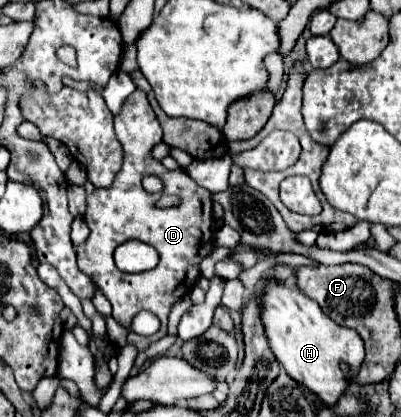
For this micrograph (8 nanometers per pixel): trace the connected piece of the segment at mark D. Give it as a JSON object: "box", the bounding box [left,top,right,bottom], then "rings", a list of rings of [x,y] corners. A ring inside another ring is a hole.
{"box":[77,90,213,352],"rings":[[[135,90],[125,102],[121,112],[115,116],[115,136],[123,146],[123,166],[117,172],[111,188],[95,190],[87,196],[87,212],[85,222],[91,230],[85,244],[77,246],[77,266],[81,272],[91,276],[91,280],[103,290],[107,300],[113,306],[113,318],[129,328],[133,316],[139,310],[149,310],[159,316],[161,328],[153,336],[139,336],[135,332],[127,334],[127,342],[137,348],[137,352],[147,350],[153,342],[167,334],[167,316],[171,306],[187,294],[191,282],[201,278],[201,260],[211,254],[213,250],[213,200],[207,190],[201,190],[185,170],[167,170],[161,162],[153,160],[151,148],[161,142],[161,126],[147,102],[145,92]],[[147,174],[155,174],[165,182],[165,192],[175,194],[181,198],[179,206],[173,208],[155,208],[159,194],[147,194],[141,186],[141,178]],[[129,238],[143,240],[145,244],[153,246],[161,260],[155,270],[139,272],[139,274],[125,274],[117,270],[113,262],[113,250],[127,242]]]}

